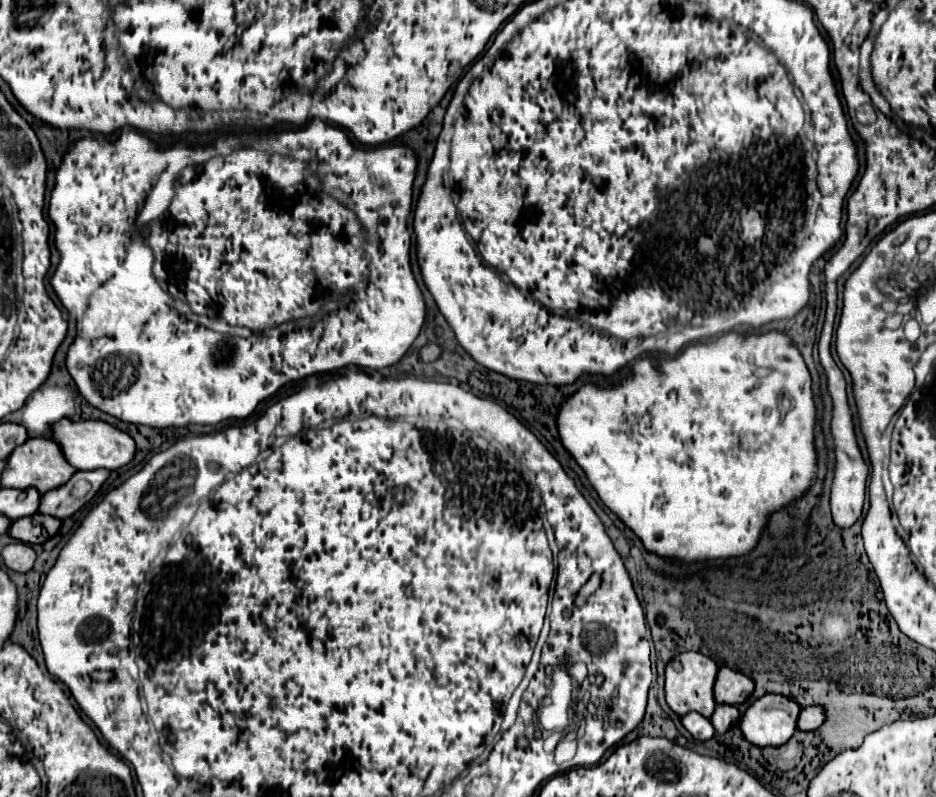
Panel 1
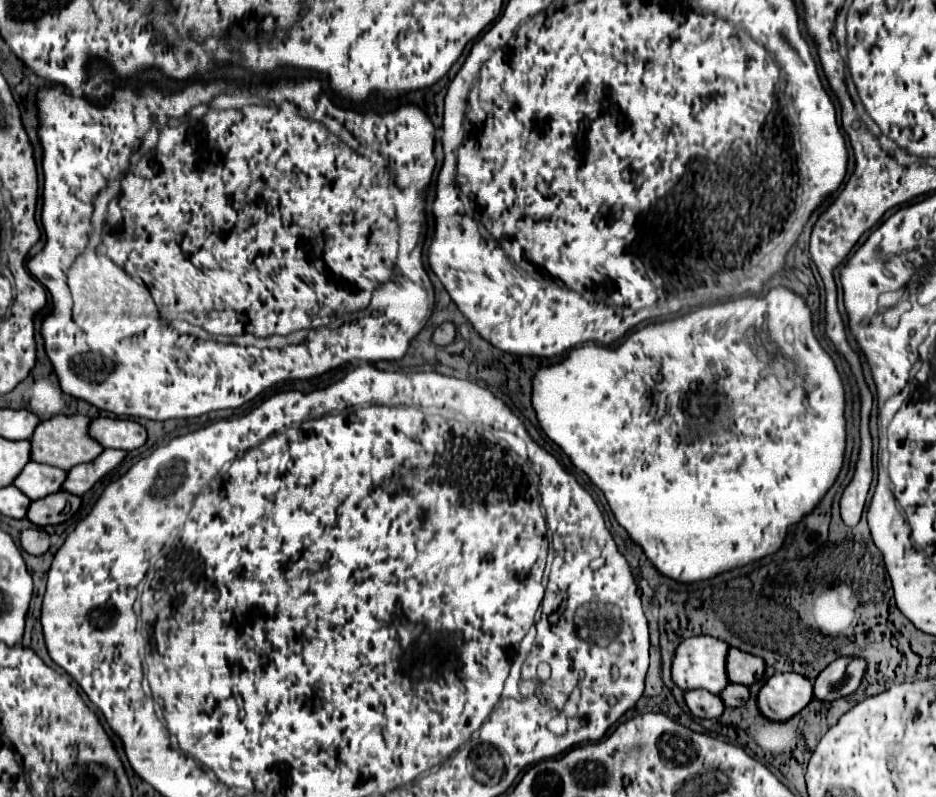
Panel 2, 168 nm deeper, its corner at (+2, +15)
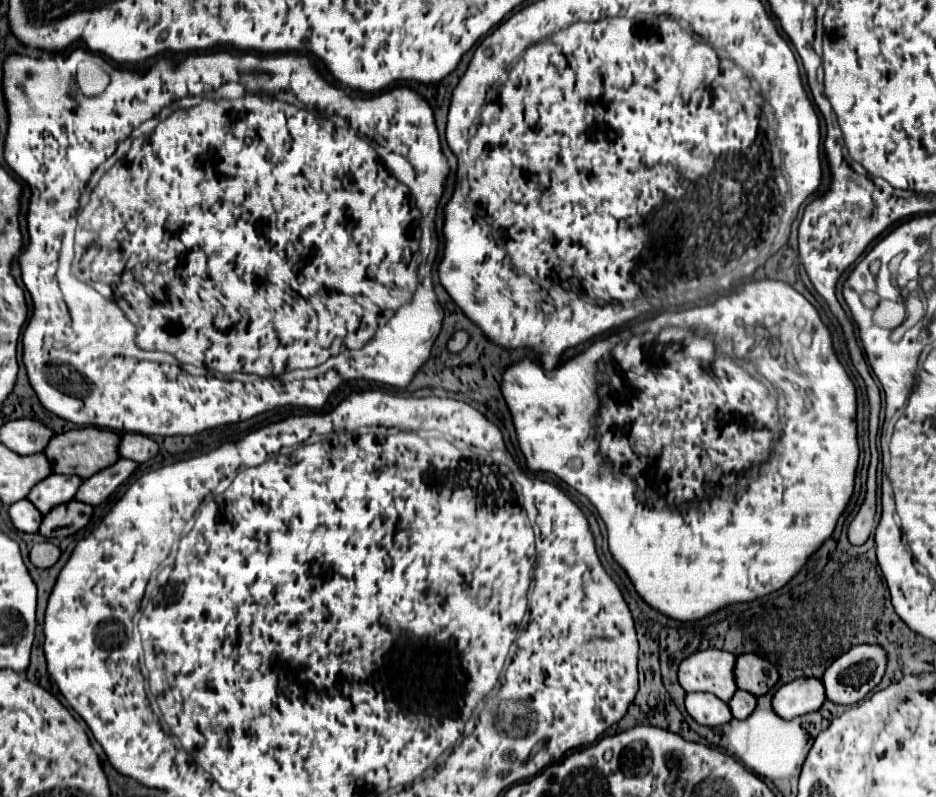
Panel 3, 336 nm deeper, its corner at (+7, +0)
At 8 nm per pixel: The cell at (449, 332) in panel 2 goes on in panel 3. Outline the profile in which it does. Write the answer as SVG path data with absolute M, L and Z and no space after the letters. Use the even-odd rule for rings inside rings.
M456 331L448 341L448 351L458 353L458 351L462 351L466 347L466 343L468 343L468 333L466 331Z

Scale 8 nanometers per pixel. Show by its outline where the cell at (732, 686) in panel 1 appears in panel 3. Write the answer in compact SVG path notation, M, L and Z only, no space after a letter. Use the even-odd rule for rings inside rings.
M740 655L734 667L736 687L742 691L760 697L770 691L770 687L778 681L778 675L772 673L772 665L756 655Z

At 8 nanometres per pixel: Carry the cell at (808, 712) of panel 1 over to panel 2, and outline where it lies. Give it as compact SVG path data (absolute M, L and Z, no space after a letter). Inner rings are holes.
M839 656L829 664L815 680L815 696L823 702L831 702L853 694L865 676L865 658Z

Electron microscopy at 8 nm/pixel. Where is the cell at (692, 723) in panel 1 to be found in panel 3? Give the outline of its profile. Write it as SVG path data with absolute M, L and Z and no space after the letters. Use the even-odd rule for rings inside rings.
M688 693L686 711L698 725L704 727L718 727L732 719L728 705L716 699L716 695L708 695L708 693Z

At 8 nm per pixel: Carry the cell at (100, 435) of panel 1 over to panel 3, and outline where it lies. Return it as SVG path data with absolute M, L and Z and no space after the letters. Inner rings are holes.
M120 433L118 455L122 459L132 459L136 463L144 463L150 457L154 457L156 453L158 453L158 445L150 437L136 435L136 433Z

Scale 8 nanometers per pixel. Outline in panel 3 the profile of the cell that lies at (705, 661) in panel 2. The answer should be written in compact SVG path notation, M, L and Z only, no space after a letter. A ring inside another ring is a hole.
M706 649L688 655L678 667L678 683L686 693L712 693L728 701L736 691L734 681L736 655L720 649Z

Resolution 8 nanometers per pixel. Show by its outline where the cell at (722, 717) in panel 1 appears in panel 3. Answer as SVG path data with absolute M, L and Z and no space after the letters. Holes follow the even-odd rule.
M736 691L728 705L730 705L730 711L732 711L734 719L746 719L756 707L756 697L752 697L746 691Z

